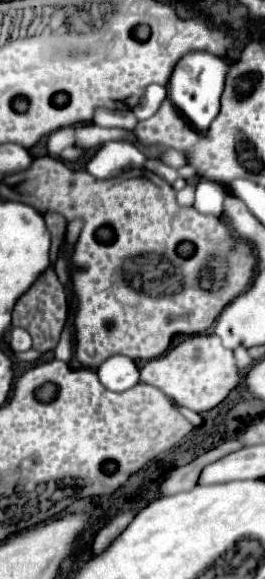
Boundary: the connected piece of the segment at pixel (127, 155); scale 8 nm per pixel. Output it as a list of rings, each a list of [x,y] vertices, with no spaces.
[[[123,138],[103,144],[87,162],[85,170],[99,180],[107,180],[131,168],[145,168],[145,160],[145,154],[133,142]]]

